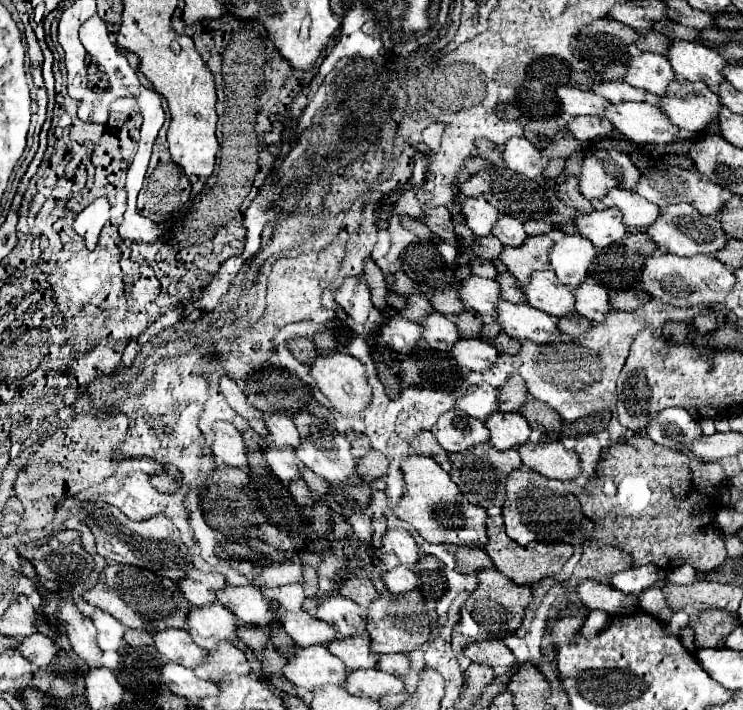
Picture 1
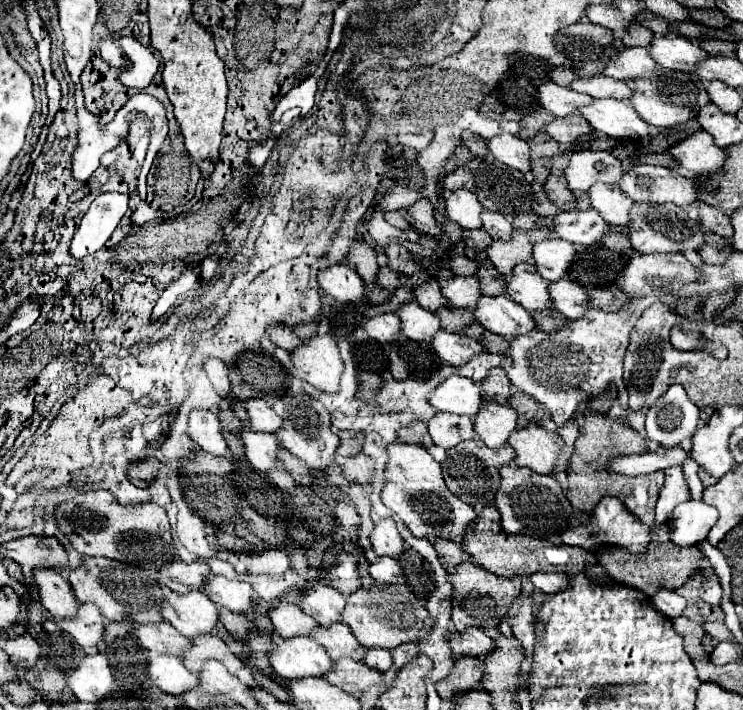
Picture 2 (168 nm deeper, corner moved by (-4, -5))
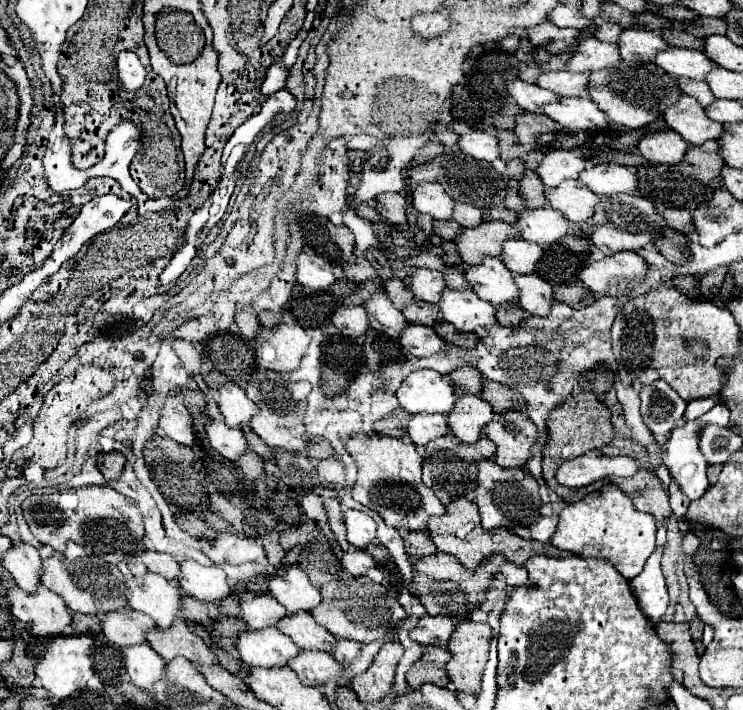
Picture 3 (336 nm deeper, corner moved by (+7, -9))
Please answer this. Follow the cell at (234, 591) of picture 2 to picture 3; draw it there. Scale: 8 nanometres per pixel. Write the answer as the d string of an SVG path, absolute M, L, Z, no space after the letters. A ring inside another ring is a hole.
M193 559L181 561L179 585L185 595L197 597L207 603L221 603L225 597L231 595L227 577L221 567L217 567L217 565L205 567Z

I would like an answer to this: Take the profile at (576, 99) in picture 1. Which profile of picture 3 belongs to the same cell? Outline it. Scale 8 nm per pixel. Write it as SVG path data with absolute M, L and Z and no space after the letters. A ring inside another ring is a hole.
M515 79L515 81L507 83L507 91L515 99L515 103L529 113L539 113L545 103L551 103L553 99L559 99L559 95L555 95L551 91L545 91L537 85L533 85L533 83L525 83L521 79Z

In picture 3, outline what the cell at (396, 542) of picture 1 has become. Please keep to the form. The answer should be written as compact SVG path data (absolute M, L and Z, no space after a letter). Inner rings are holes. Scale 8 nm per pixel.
M347 509L343 513L343 521L345 521L345 527L347 527L347 539L353 547L363 551L367 545L375 543L377 525L367 513Z

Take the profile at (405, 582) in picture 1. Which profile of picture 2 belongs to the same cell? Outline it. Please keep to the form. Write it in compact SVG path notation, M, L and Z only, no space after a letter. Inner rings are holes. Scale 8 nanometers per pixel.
M368 549L364 555L370 563L368 573L372 579L376 579L378 583L404 583L404 575L402 575L402 567L400 567L398 559L376 557L372 549Z

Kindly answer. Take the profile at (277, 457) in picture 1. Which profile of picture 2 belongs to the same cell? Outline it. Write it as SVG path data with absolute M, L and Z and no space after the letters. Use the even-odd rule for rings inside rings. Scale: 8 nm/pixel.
M242 431L240 441L244 445L244 451L252 449L250 461L254 463L254 469L258 471L270 471L276 467L276 447L278 439L272 433L252 433L252 431Z

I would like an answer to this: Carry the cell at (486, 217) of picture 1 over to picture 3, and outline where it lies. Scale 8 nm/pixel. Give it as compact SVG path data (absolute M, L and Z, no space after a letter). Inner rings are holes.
M439 183L415 185L411 191L411 201L419 213L427 213L433 219L439 221L453 219L455 201L445 193L445 189Z

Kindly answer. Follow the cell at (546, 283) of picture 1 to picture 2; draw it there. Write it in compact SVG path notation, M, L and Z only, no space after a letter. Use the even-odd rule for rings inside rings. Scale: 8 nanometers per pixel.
M518 263L512 275L506 277L506 295L520 303L526 311L544 311L552 305L548 299L548 283L532 267L532 263Z

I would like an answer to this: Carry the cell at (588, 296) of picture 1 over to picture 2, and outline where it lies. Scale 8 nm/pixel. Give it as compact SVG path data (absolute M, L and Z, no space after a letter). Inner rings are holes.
M558 279L548 283L548 293L552 297L554 307L568 319L578 319L586 311L588 295L578 283L570 279Z

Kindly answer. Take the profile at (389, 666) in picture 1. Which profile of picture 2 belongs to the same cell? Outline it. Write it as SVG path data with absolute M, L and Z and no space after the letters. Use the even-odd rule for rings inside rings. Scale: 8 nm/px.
M366 649L362 661L376 671L388 671L392 665L392 655L384 649Z

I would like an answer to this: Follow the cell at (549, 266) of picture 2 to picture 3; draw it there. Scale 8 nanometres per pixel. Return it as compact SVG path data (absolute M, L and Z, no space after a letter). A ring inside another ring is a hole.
M509 239L503 247L501 261L519 275L531 275L537 271L537 263L543 259L543 247L525 239Z

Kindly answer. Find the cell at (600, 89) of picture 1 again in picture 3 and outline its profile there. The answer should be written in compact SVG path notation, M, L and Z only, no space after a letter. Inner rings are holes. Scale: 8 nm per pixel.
M571 71L541 73L537 85L563 97L589 97L589 75Z

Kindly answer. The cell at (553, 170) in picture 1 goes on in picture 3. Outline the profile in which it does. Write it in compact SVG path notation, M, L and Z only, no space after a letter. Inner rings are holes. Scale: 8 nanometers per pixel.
M513 159L513 161L507 163L507 175L509 175L511 179L521 179L523 173L525 173L525 163L523 163L523 159Z

